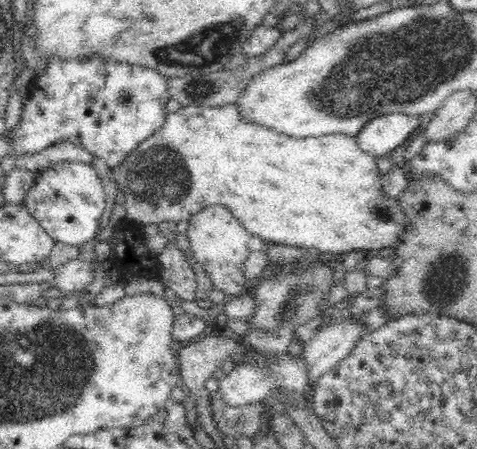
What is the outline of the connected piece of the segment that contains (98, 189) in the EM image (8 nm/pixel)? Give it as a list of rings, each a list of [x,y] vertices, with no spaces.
[[[59,161],[38,171],[34,187],[26,193],[23,204],[55,243],[81,247],[94,240],[106,209],[102,181],[94,166],[79,161]]]

